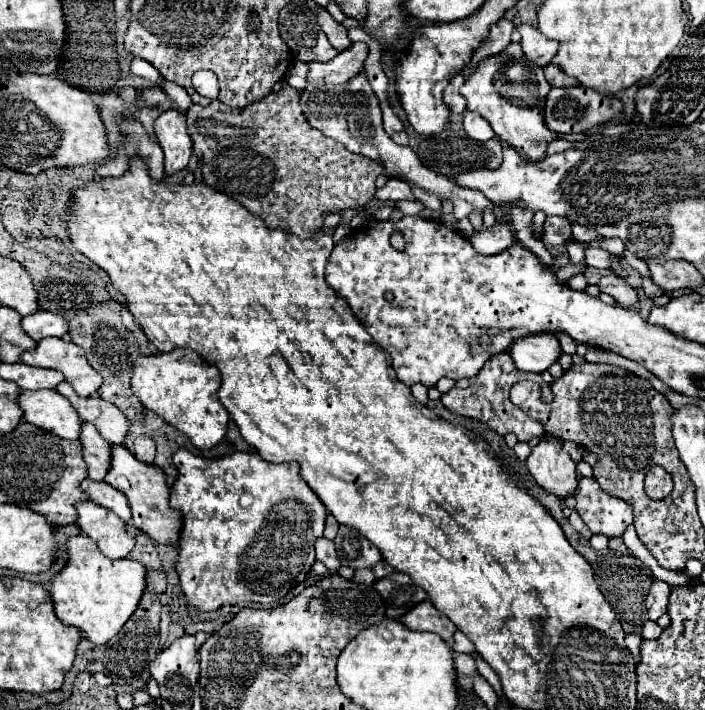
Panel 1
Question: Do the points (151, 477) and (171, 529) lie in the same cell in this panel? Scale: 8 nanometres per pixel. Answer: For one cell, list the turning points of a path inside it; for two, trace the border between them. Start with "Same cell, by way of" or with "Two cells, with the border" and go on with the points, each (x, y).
Same cell, by way of (162, 503)

